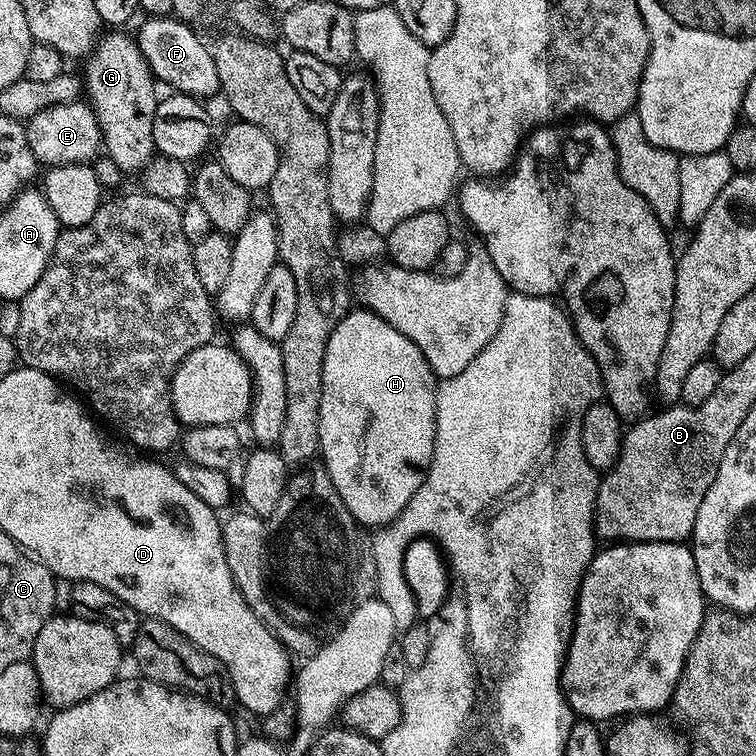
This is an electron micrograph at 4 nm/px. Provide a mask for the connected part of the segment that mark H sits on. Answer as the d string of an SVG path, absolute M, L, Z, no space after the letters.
M349 311L348 315L343 316L338 322L334 334L330 334L330 342L326 346L326 358L322 362L322 402L320 403L320 421L318 422L318 434L320 435L318 456L334 482L334 490L338 490L342 502L346 502L352 519L357 525L376 524L375 526L382 526L386 524L406 506L406 502L410 502L410 498L414 496L418 486L422 486L434 454L437 387L438 378L432 373L432 367L426 362L422 350L418 350L418 346L414 342L410 342L410 338L406 338L406 334L398 334L398 330L394 330L394 326L390 326L385 320L373 315L370 311Z

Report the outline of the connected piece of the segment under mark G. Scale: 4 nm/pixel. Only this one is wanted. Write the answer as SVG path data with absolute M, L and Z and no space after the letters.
M108 30L95 41L84 64L82 88L87 103L100 127L103 151L124 174L143 169L156 152L154 146L154 110L158 103L158 81L146 62L139 43L124 30Z

